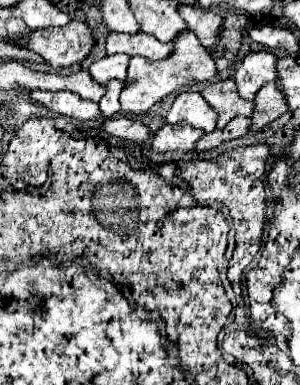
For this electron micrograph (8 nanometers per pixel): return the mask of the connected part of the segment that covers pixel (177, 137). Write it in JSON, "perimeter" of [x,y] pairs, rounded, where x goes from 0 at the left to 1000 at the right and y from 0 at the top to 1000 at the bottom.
{"perimeter":[[[547,322],[507,358],[513,395],[633,395],[647,369],[673,358],[673,338],[633,322]]]}

